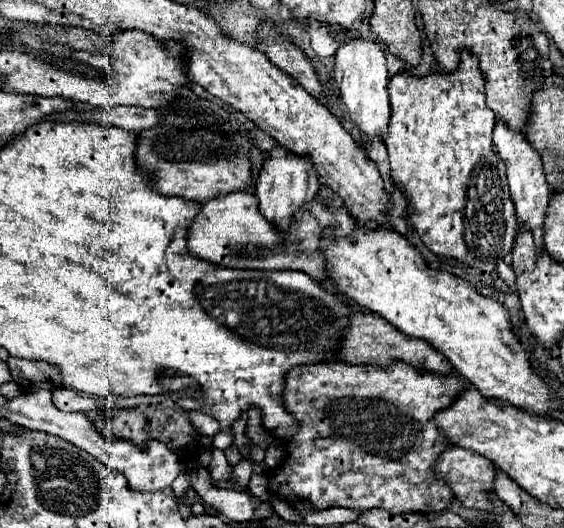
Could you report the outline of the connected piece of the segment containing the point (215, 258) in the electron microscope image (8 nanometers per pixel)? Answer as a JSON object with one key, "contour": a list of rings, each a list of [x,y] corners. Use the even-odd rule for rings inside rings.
{"contour":[[[321,186],[313,202],[295,214],[295,222],[287,236],[279,236],[277,230],[263,218],[257,208],[255,194],[231,192],[211,198],[201,204],[197,216],[187,228],[187,248],[193,256],[207,260],[215,266],[239,268],[239,270],[301,270],[311,278],[325,280],[325,260],[319,252],[321,232],[331,234],[339,228],[339,236],[347,236],[355,228],[355,220],[343,204],[341,196],[329,186]]]}

